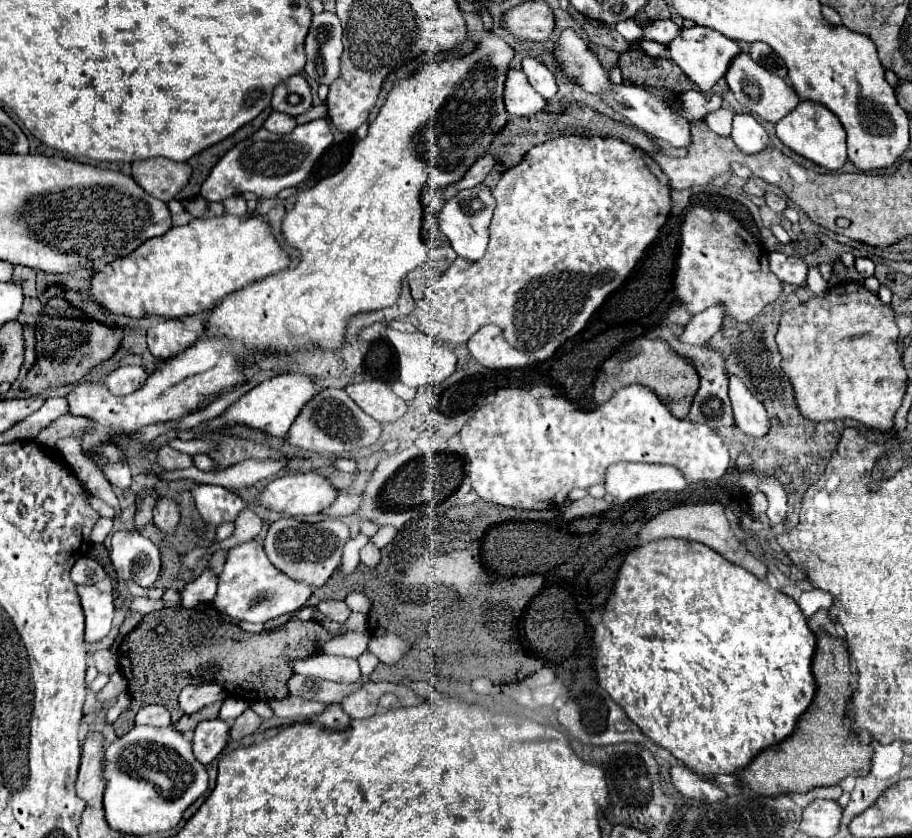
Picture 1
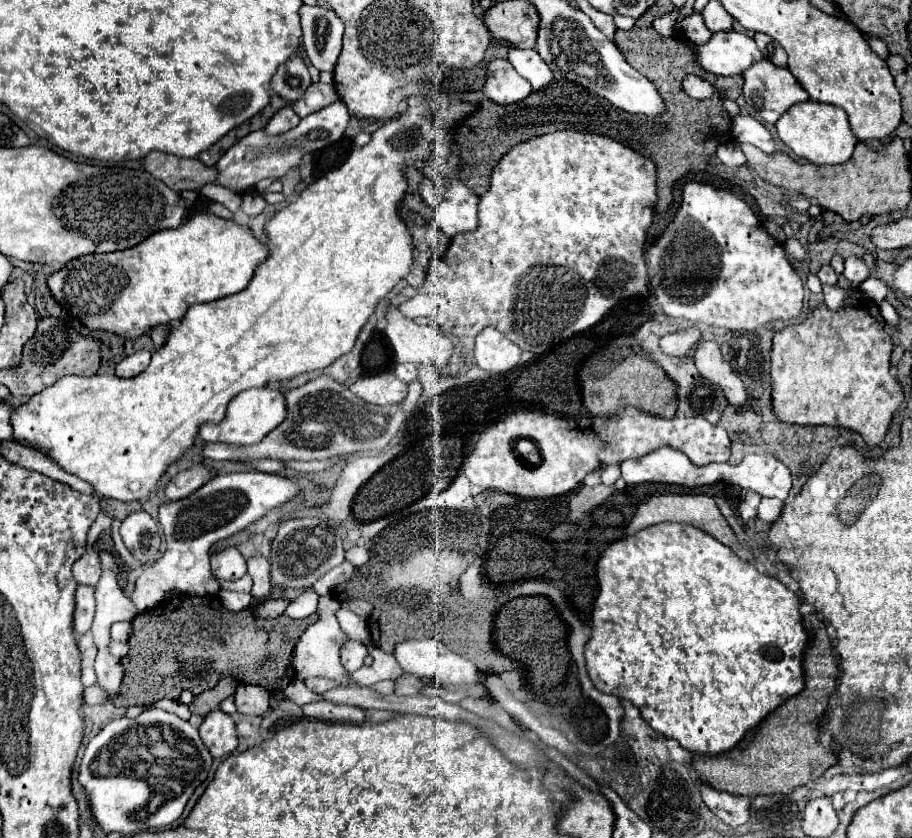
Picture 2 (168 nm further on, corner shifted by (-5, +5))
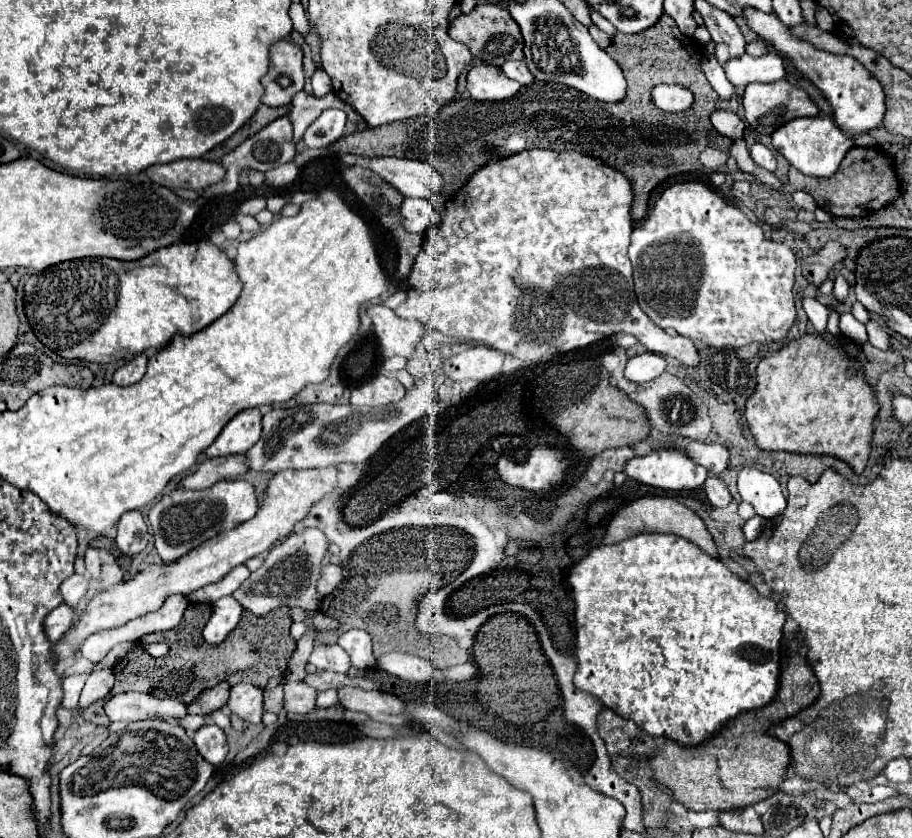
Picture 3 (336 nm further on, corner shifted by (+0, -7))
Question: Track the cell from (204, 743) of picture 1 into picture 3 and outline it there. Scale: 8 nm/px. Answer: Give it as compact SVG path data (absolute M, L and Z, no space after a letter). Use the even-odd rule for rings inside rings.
M204 724L194 736L194 744L198 752L204 756L204 760L208 760L214 766L222 764L228 756L226 734L216 724Z

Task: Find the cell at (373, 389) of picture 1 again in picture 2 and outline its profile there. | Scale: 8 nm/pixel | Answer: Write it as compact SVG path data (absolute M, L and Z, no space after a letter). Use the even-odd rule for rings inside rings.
M393 372L359 378L349 390L365 402L379 406L401 402L407 396L407 384L399 380Z

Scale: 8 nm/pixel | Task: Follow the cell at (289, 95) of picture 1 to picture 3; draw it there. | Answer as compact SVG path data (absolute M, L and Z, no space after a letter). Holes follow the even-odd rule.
M288 40L276 42L270 50L272 50L270 70L262 78L264 84L262 104L266 106L290 104L294 94L304 88L302 50Z

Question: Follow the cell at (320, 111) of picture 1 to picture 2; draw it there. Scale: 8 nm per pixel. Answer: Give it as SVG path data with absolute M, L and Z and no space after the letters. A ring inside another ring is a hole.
M317 82L317 84L311 84L311 88L305 92L305 96L301 96L293 106L293 110L305 118L307 114L311 112L317 112L325 106L329 106L331 102L335 102L339 96L335 92L335 86L333 84L323 84L323 82Z

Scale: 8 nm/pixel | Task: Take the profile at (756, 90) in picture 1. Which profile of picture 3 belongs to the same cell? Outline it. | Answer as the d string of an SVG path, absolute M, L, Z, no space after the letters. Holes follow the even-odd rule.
M776 80L776 82L770 82L770 84L760 84L760 82L748 84L746 90L744 90L744 96L742 96L742 104L744 104L746 122L756 132L762 132L762 134L772 134L776 128L780 128L788 120L794 120L794 118L800 118L800 116L820 114L818 106L810 100L806 90L802 90L798 84L794 84L790 80Z

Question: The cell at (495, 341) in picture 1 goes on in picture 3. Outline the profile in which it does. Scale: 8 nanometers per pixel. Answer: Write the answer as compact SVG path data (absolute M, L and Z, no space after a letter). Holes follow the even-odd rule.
M474 346L448 358L442 370L452 380L458 380L458 382L476 380L480 384L486 384L502 374L504 358L506 358L504 352L498 352L488 346Z

